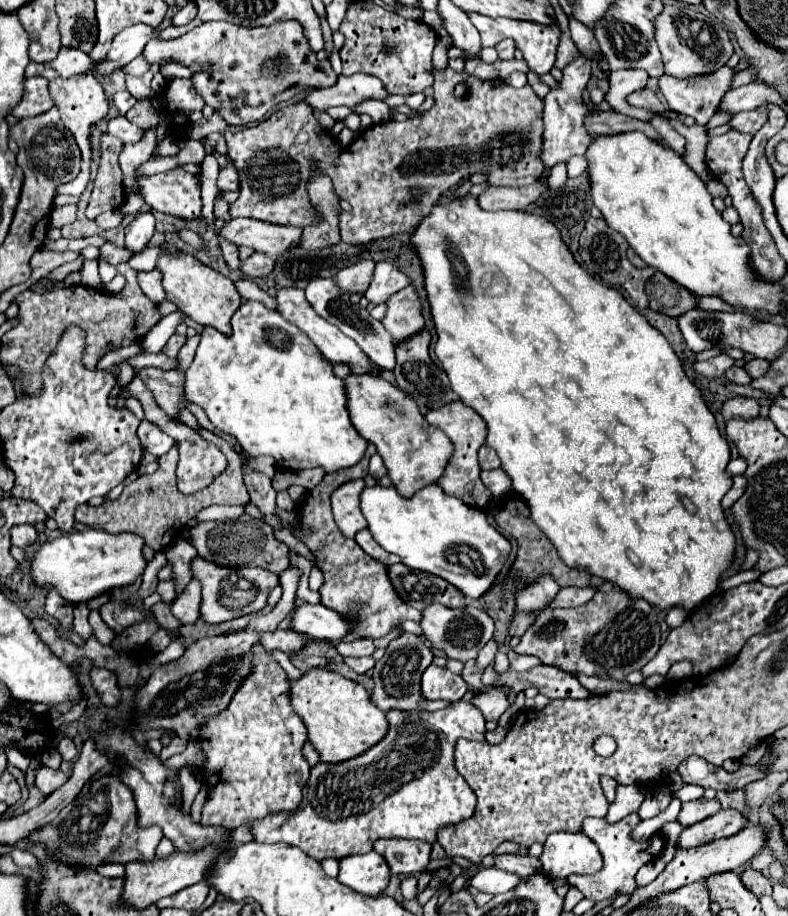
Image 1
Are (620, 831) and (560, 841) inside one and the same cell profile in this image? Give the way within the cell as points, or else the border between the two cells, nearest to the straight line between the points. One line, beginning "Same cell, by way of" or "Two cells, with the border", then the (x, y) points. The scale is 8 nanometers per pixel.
Two cells, with the border (565, 883), (569, 874), (591, 875), (602, 868), (602, 856), (599, 849), (582, 831)

